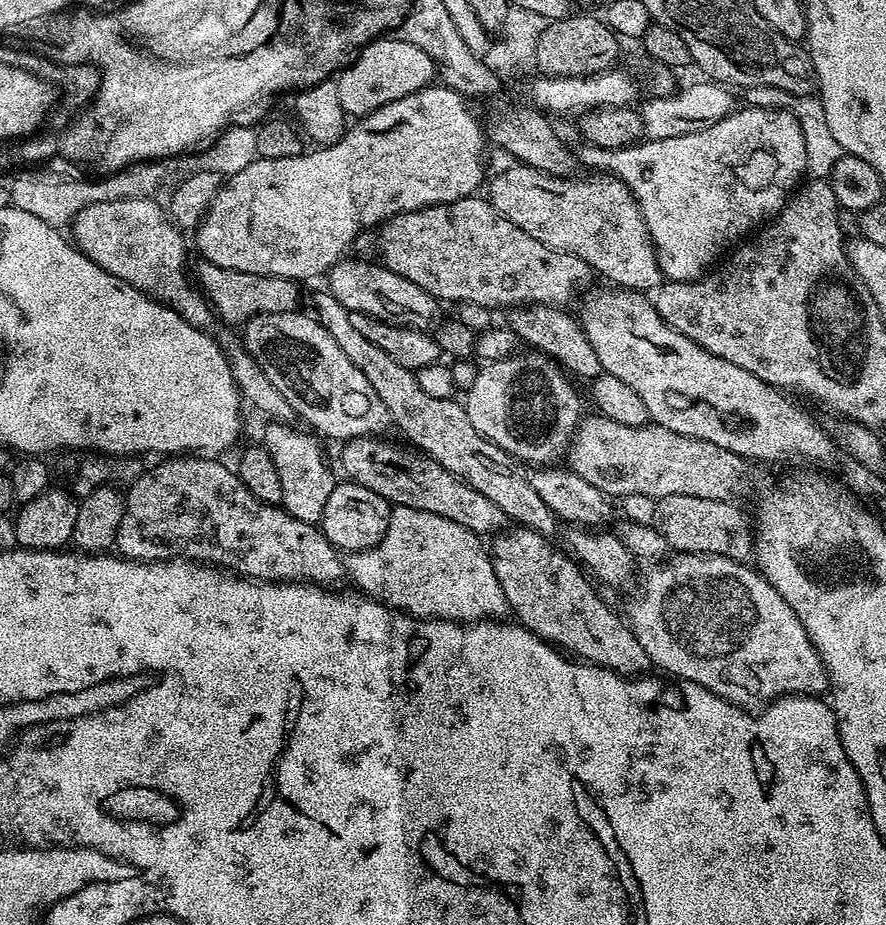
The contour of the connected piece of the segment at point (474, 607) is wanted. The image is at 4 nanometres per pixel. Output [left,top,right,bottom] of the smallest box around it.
[341,505,508,622]

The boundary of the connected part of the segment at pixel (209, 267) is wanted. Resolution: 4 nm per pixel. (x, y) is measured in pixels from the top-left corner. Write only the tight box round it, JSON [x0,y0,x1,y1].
[194,259,298,326]

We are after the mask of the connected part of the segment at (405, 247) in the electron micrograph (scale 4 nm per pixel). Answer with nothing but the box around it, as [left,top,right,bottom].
[378,194,586,308]

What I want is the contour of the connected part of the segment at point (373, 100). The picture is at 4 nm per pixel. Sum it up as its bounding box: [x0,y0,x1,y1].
[336,38,434,118]

